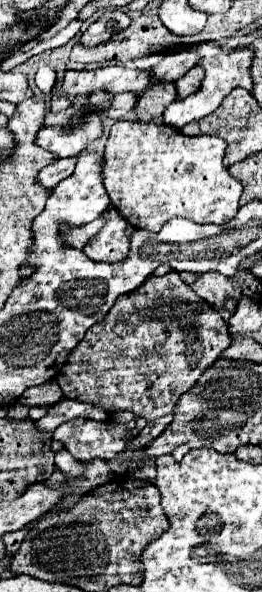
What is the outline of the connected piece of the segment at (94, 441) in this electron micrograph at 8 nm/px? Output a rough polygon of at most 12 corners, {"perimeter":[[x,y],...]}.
{"perimeter":[[74,418],[54,432],[76,460],[126,452],[126,424]]}

